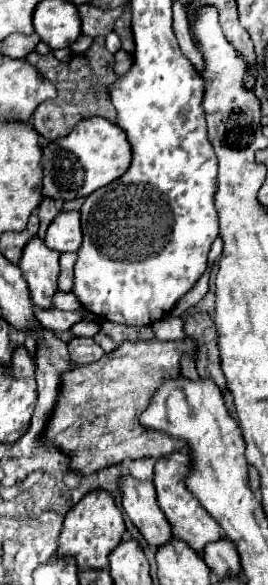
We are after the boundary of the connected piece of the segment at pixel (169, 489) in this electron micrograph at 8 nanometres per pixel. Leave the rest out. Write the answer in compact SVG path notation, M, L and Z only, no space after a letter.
M174 452L164 458L156 460L154 468L154 488L158 492L158 504L162 512L166 514L168 522L172 524L172 536L186 540L192 550L202 552L202 548L210 542L220 540L222 532L216 520L210 518L210 514L198 504L198 498L186 488L186 472L190 472L190 458L184 452Z

